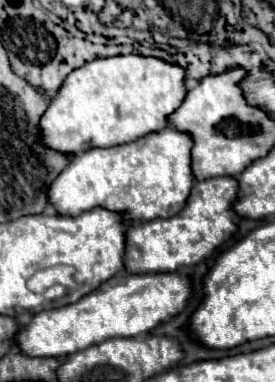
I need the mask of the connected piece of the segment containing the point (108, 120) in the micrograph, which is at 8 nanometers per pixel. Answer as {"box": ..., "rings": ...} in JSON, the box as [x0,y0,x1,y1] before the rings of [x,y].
{"box":[39,54,185,154],"rings":[[[137,54],[129,56],[113,56],[113,58],[97,58],[63,80],[59,92],[47,106],[47,112],[39,118],[39,142],[47,144],[47,148],[63,154],[83,154],[91,148],[109,148],[117,144],[135,142],[145,134],[159,132],[167,126],[167,116],[175,112],[185,98],[185,72],[175,64],[167,64],[159,58],[143,58]]]}

